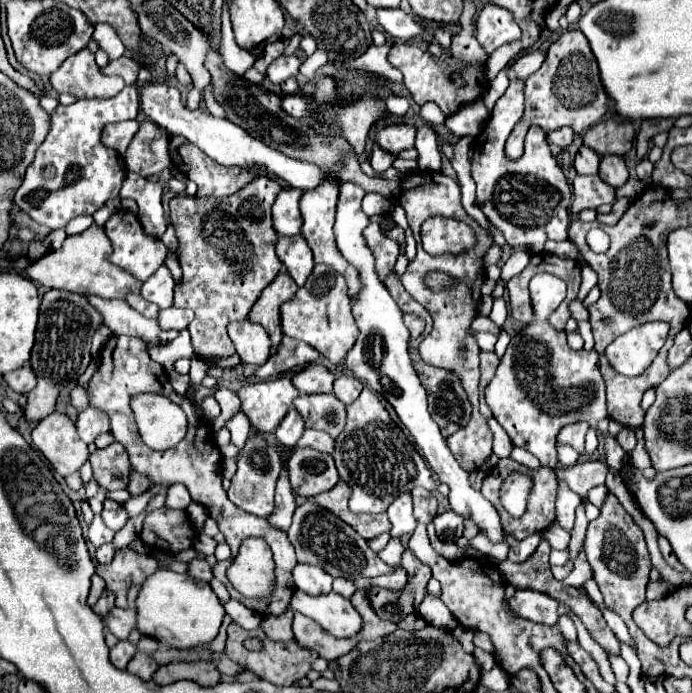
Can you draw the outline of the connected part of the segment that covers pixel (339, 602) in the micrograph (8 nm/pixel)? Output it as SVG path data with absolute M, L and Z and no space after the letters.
M295 589L291 609L317 621L335 637L353 637L361 629L361 617L349 599L331 591L327 595L307 595Z

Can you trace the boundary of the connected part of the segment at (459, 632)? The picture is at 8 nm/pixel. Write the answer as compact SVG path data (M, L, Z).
M458 626L453 631L454 636L457 638L457 640L462 645L463 649L469 653L473 654L475 646L473 644L473 637L474 632L472 630L466 629L462 626Z

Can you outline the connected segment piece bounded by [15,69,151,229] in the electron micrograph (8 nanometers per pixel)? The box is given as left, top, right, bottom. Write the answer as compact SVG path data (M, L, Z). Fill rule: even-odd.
M141 69L137 83L123 87L117 97L79 99L71 105L59 105L51 113L51 129L35 153L35 161L29 165L23 185L15 193L15 205L43 227L63 229L73 217L93 215L109 199L117 199L127 167L115 149L109 149L101 143L101 131L105 123L119 123L137 117L137 85L147 81L151 81L151 73Z

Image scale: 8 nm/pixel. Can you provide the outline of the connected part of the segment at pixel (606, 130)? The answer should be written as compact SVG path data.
M609 117L585 133L583 145L593 149L599 157L605 155L623 157L625 153L631 151L633 139L635 139L635 127L631 123Z

